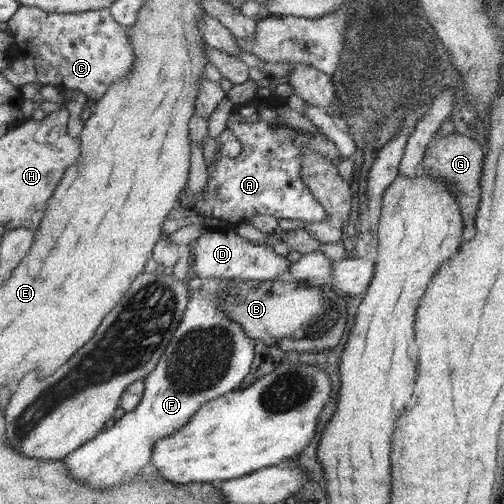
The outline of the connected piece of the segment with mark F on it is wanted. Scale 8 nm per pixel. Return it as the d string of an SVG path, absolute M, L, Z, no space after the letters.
M187 280L189 302L182 321L156 368L143 379L145 387L138 406L132 412L125 412L112 428L101 430L63 458L69 476L100 491L130 482L142 469L150 467L156 441L184 428L205 402L236 391L244 382L252 370L256 341L222 313L222 296L230 282L234 280Z

